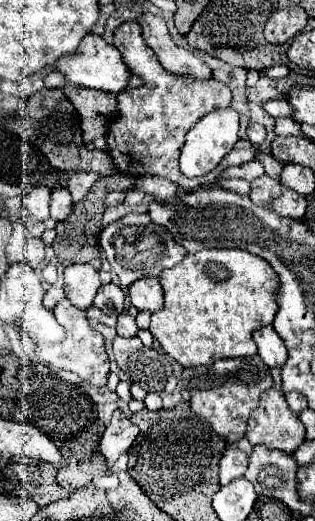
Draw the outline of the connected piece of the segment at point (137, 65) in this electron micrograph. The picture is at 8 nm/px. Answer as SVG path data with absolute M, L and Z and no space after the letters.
M125 21L115 31L113 45L121 51L121 57L127 63L129 71L143 81L143 86L118 94L117 117L109 123L109 131L105 135L107 151L119 173L129 177L163 177L167 181L179 183L181 187L193 187L193 185L215 181L227 167L243 165L255 159L257 155L255 145L251 141L239 140L229 153L229 157L225 157L213 169L213 173L205 177L193 177L193 179L185 177L179 169L179 155L181 155L181 147L185 145L185 135L189 133L189 127L193 127L193 123L197 123L211 109L229 107L233 99L231 89L215 77L207 81L199 81L189 75L189 83L181 83L177 75L163 69L157 55L143 41L137 21Z

